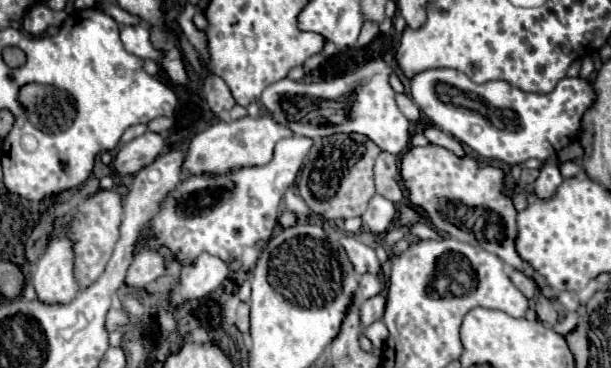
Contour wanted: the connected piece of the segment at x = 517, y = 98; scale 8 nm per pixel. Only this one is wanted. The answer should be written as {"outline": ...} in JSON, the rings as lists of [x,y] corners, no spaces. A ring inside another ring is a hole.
{"outline":[[[429,69],[411,79],[413,101],[421,113],[433,119],[443,131],[471,147],[477,155],[497,159],[509,165],[525,163],[535,157],[547,161],[563,147],[573,143],[579,135],[583,113],[593,105],[595,93],[587,79],[565,77],[547,93],[525,93],[507,81],[487,81],[475,85],[465,73],[457,69]],[[467,111],[467,123],[461,123]]]}

